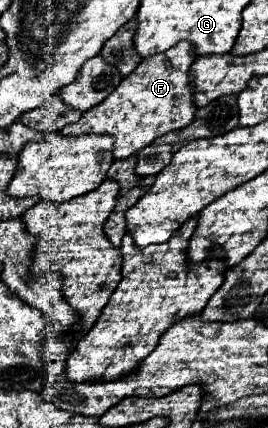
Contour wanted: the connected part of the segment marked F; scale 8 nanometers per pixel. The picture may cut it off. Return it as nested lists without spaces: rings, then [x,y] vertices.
[[[177,43],[169,47],[169,51],[143,59],[137,65],[137,69],[131,75],[127,75],[105,101],[85,111],[77,123],[63,127],[61,133],[63,135],[85,135],[85,133],[113,135],[115,159],[127,159],[129,155],[151,145],[157,137],[187,127],[193,121],[197,111],[193,103],[195,89],[189,77],[189,69],[195,57],[197,53],[193,51],[193,43]]]

